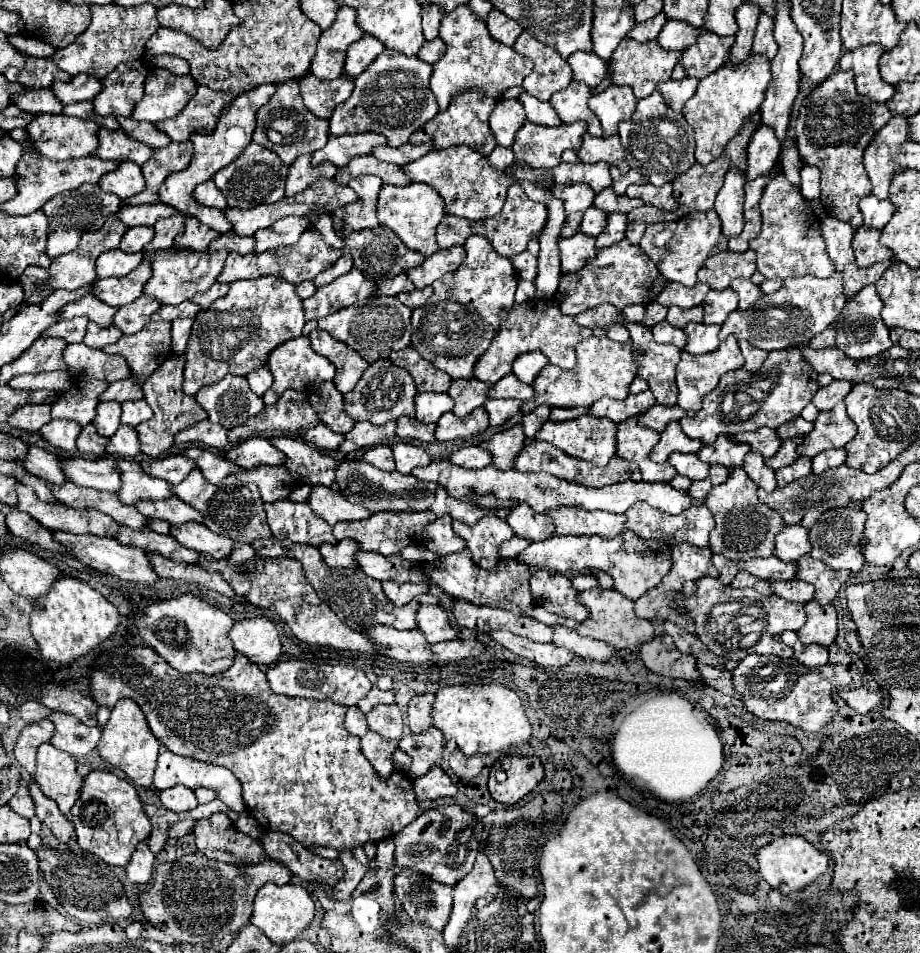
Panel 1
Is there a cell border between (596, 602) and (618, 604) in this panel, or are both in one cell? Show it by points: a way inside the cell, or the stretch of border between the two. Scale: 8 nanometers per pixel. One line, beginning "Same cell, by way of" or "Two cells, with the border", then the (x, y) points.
Same cell, by way of (607, 606)

